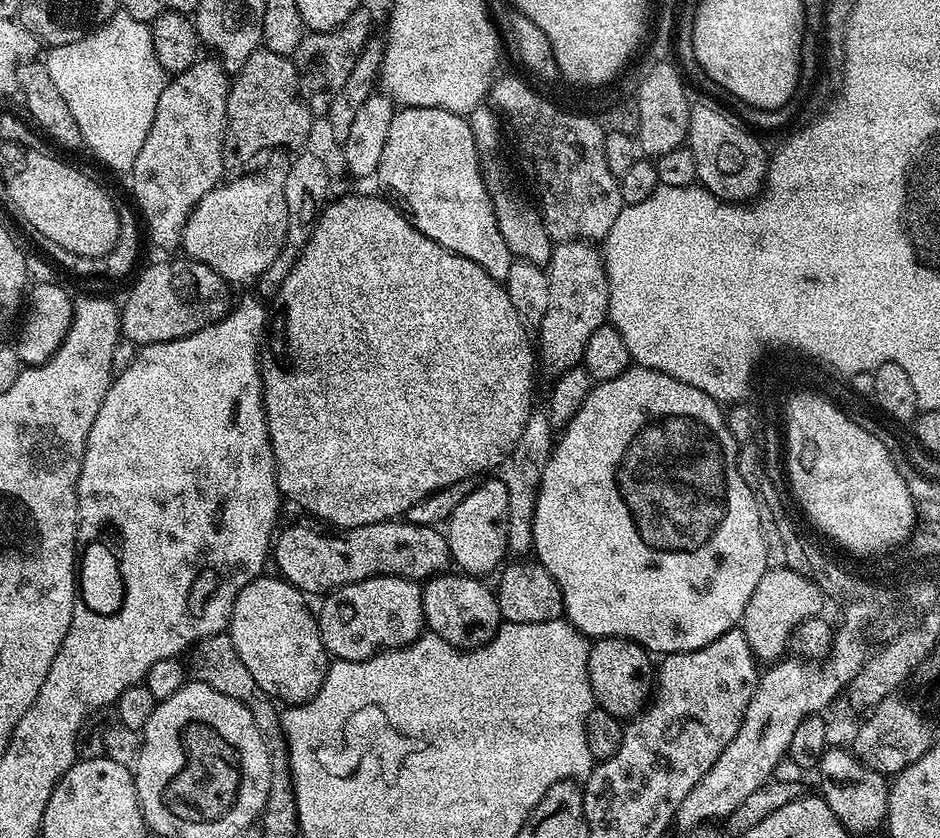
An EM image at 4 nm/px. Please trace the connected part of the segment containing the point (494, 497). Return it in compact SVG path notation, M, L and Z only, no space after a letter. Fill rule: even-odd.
M503 479L477 483L475 490L461 502L458 510L448 517L446 535L452 563L461 573L477 578L488 578L492 571L495 573L509 555L508 491Z

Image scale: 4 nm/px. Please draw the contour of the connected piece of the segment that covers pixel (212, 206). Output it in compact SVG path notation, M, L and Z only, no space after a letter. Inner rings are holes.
M264 168L261 172L249 171L247 174L229 179L212 189L210 194L200 197L195 208L188 213L182 237L183 255L189 261L205 264L233 285L243 280L252 280L276 263L278 252L282 250L287 238L286 196L283 194L285 169Z

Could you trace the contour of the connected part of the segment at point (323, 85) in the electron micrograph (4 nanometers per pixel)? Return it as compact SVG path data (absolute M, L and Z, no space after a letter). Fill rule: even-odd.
M367 7L357 8L346 22L329 32L309 31L298 42L298 50L294 57L296 73L300 76L300 95L308 104L313 117L325 117L328 112L328 103L342 90L346 78L350 78L350 70L354 70L360 51L364 49L364 43L373 35L372 16L366 10Z

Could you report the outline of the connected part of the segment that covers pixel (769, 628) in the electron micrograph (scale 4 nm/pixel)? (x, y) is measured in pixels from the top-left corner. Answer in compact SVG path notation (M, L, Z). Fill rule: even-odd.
M788 567L765 571L746 604L740 623L757 661L766 662L765 664L779 661L789 647L793 630L804 620L821 615L824 603L825 595L806 574L800 574Z

